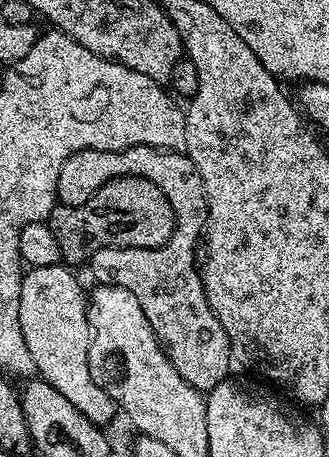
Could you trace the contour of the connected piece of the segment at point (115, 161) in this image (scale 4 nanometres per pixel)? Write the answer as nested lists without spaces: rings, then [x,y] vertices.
[[[133,146],[127,150],[81,150],[68,160],[60,168],[60,176],[56,180],[57,201],[64,206],[79,206],[84,204],[104,184],[108,184],[113,178],[124,176],[140,176],[144,180],[152,180],[168,196],[168,204],[172,204],[174,221],[176,223],[172,236],[160,248],[155,250],[132,250],[129,248],[111,248],[98,250],[88,259],[88,267],[94,273],[94,282],[103,286],[119,286],[128,288],[136,300],[140,300],[140,308],[144,308],[144,316],[148,316],[148,324],[154,329],[154,334],[162,343],[168,360],[180,372],[192,388],[203,392],[209,392],[216,388],[225,378],[231,377],[230,362],[232,363],[232,351],[230,341],[220,324],[220,320],[212,312],[208,304],[206,289],[202,283],[199,263],[194,263],[194,253],[199,253],[200,239],[206,228],[206,193],[200,172],[196,164],[184,152],[177,150],[161,150],[155,146]]]

